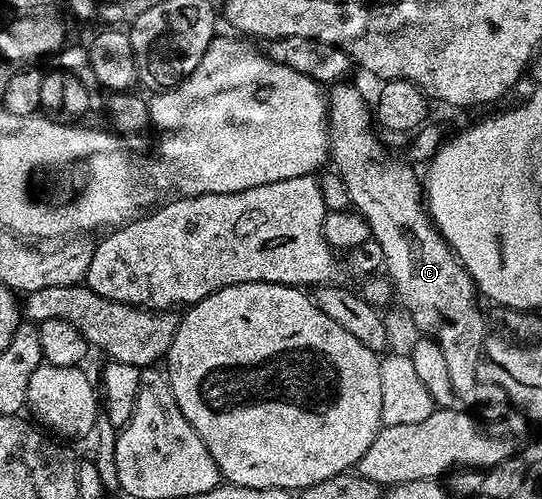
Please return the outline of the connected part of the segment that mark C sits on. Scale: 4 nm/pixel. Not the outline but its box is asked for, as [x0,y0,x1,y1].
[327,81,489,396]

